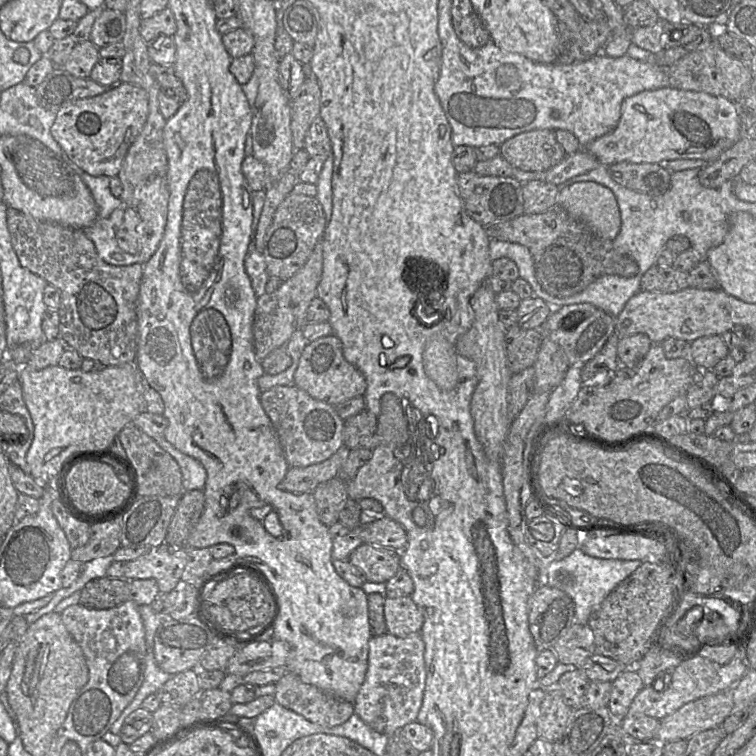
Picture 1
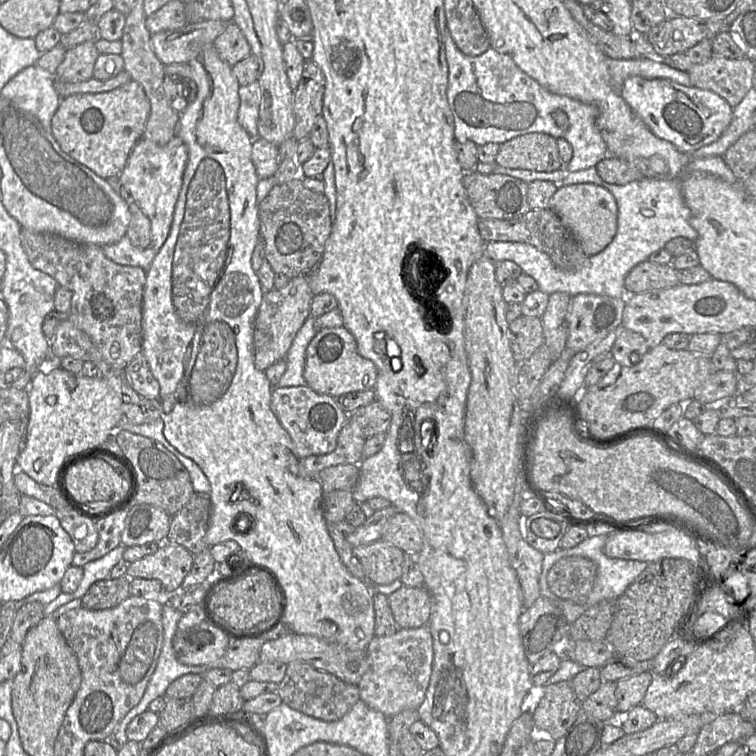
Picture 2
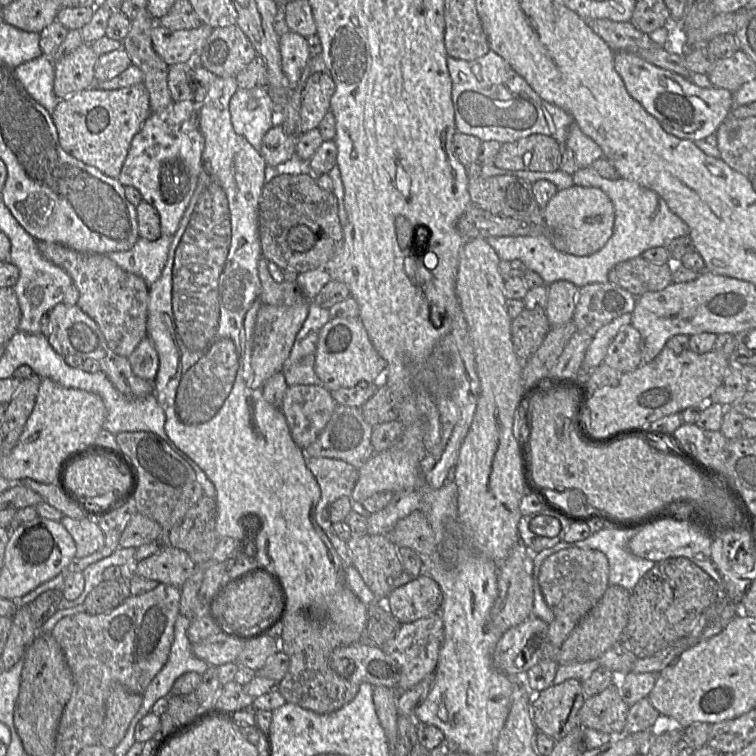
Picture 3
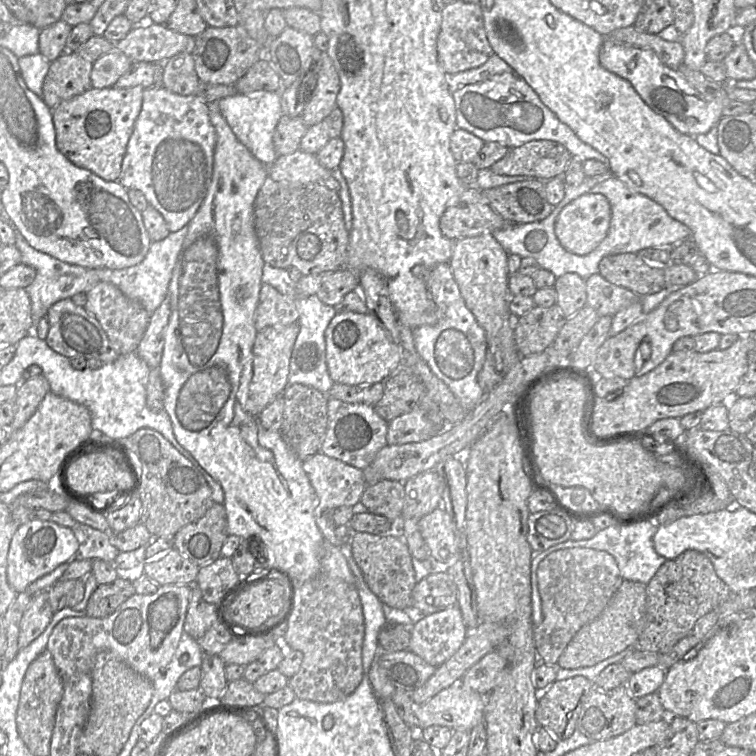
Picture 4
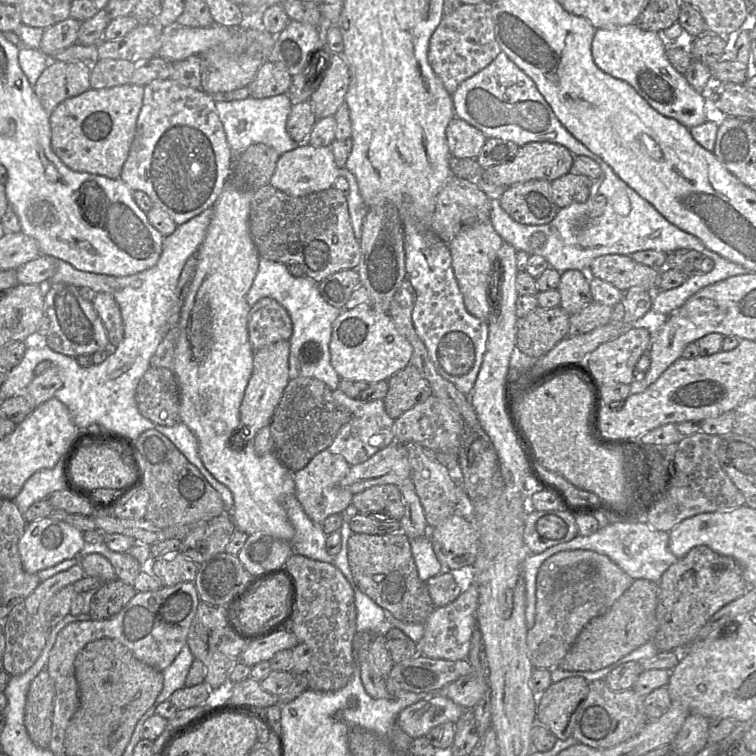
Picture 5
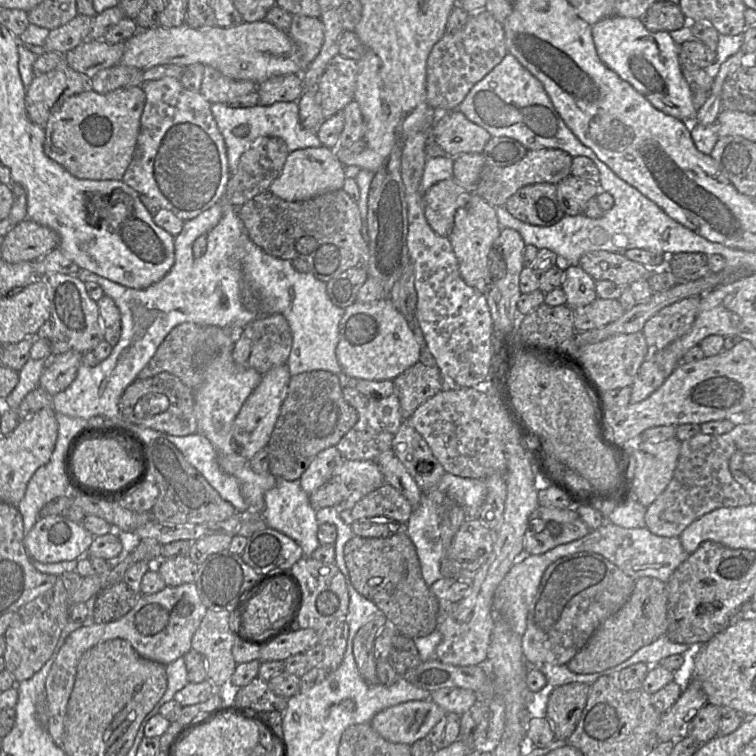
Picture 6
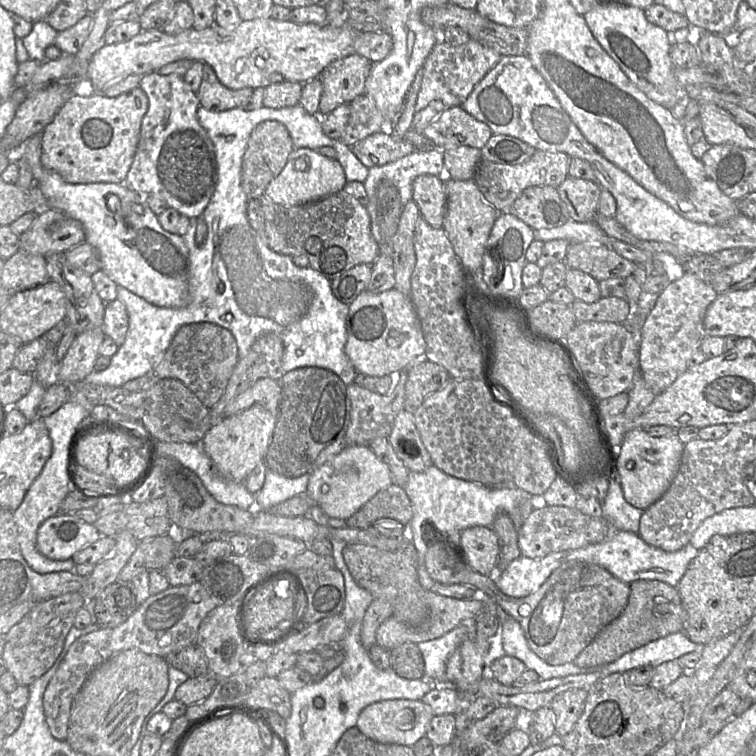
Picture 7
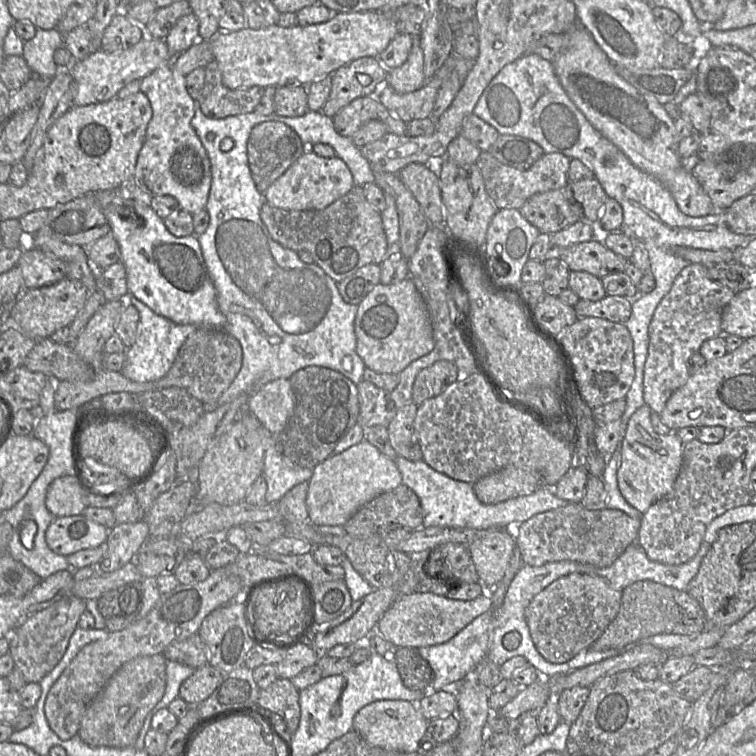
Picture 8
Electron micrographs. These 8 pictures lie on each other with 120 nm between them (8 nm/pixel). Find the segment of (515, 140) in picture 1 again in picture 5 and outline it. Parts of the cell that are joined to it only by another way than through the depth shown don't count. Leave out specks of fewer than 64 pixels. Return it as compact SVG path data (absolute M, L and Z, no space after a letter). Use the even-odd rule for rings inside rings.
M531 142L520 146L516 155L508 162L491 166L482 171L486 183L510 187L529 180L553 181L571 171L574 155L564 146L550 142Z

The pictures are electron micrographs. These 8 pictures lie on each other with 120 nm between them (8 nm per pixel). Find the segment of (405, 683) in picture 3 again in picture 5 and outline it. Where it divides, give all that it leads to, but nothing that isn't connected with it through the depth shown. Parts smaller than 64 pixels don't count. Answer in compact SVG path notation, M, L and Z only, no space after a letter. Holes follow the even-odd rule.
M472 583L455 601L435 608L424 623L423 637L416 643L419 654L450 661L467 659L472 633L477 625L478 600L478 588L475 583Z

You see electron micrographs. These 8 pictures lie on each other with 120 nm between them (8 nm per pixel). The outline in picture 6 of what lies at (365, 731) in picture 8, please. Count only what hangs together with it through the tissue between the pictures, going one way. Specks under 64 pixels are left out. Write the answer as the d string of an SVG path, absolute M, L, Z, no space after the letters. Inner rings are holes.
M431 700L408 701L382 710L370 726L389 742L412 745L427 737L446 714Z

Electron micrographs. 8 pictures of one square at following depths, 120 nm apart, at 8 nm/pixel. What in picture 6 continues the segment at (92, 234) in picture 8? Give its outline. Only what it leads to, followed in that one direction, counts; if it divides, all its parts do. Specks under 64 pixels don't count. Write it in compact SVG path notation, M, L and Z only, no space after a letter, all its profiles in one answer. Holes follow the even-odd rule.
M25 219L3 238L1 258L10 263L38 262L58 246L59 238L56 232Z

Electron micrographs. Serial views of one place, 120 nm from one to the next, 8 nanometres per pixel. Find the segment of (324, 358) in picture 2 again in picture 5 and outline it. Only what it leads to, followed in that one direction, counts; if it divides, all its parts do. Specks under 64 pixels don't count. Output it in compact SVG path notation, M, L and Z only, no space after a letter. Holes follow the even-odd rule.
M371 306L342 310L332 326L329 350L331 365L341 379L369 383L387 381L410 364L413 352L390 315L377 312Z

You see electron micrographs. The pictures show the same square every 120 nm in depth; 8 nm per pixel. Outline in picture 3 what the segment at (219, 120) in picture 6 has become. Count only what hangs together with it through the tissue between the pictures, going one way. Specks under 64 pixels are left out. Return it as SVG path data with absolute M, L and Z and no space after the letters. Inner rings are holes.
M265 87L238 89L230 100L229 110L236 133L260 151L263 137L276 125L276 114L267 89ZM251 98L258 102L256 109L247 108L247 102Z

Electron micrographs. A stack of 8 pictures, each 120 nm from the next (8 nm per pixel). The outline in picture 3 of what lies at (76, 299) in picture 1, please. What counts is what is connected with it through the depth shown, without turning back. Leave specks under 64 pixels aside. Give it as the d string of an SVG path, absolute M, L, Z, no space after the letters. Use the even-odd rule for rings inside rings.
M37 241L41 255L52 264L62 268L71 277L79 291L77 306L99 326L108 347L116 354L129 357L141 340L147 337L149 287L138 275L120 268L108 255L76 251L63 244Z

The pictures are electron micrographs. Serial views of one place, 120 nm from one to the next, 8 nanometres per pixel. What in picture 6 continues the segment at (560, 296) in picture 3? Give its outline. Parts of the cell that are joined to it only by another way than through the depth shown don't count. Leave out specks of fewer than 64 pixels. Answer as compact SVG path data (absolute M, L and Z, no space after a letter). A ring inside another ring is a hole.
M565 265L561 287L567 297L566 304L577 308L593 302L598 297L595 283L579 265Z

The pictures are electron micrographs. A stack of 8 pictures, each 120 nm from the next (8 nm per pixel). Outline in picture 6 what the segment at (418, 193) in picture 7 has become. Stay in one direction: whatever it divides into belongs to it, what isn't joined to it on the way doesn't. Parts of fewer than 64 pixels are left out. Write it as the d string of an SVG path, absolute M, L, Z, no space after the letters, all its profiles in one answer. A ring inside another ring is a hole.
M453 178L432 185L423 194L424 214L431 229L439 236L448 237L457 209L464 207L470 197L470 188L465 188Z

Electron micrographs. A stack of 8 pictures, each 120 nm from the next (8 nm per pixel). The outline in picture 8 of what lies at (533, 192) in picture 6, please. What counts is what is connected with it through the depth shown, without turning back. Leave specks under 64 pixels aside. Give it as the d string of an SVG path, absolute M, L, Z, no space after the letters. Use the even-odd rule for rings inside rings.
M562 189L532 195L519 211L540 233L550 235L578 220Z

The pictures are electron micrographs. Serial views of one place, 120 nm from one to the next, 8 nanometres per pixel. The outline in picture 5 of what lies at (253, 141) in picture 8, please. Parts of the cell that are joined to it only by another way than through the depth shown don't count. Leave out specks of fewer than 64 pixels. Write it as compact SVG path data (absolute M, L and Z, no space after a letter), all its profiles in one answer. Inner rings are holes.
M262 143L235 153L229 185L238 191L254 194L270 184L280 156L274 148Z

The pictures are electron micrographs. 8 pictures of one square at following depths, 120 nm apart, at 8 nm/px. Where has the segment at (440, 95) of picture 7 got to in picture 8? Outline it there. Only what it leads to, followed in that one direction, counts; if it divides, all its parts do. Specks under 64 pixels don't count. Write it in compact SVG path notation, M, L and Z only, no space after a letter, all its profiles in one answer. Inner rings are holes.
M436 74L427 79L418 90L398 93L386 83L376 85L375 97L395 116L404 122L431 117L438 90L442 84Z

